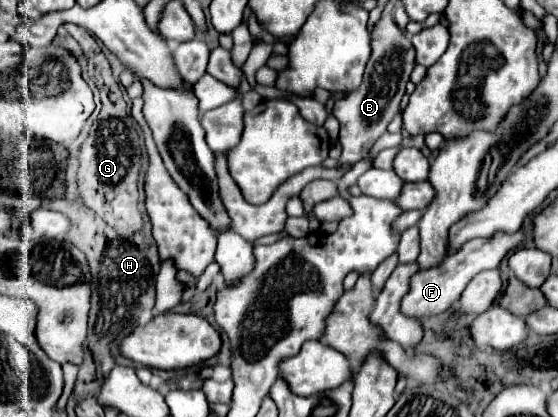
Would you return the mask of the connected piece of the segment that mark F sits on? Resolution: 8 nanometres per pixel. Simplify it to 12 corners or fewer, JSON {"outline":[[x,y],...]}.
{"outline":[[523,230],[473,238],[439,268],[417,272],[401,314],[447,312],[471,278],[499,268]]}

